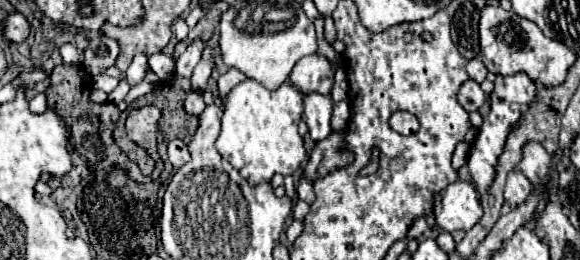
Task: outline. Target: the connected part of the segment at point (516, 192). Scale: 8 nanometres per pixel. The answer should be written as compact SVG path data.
M510 172L508 182L506 182L506 190L504 190L504 198L506 202L516 208L518 204L526 202L526 198L532 192L532 184L528 182L528 178L522 172Z

